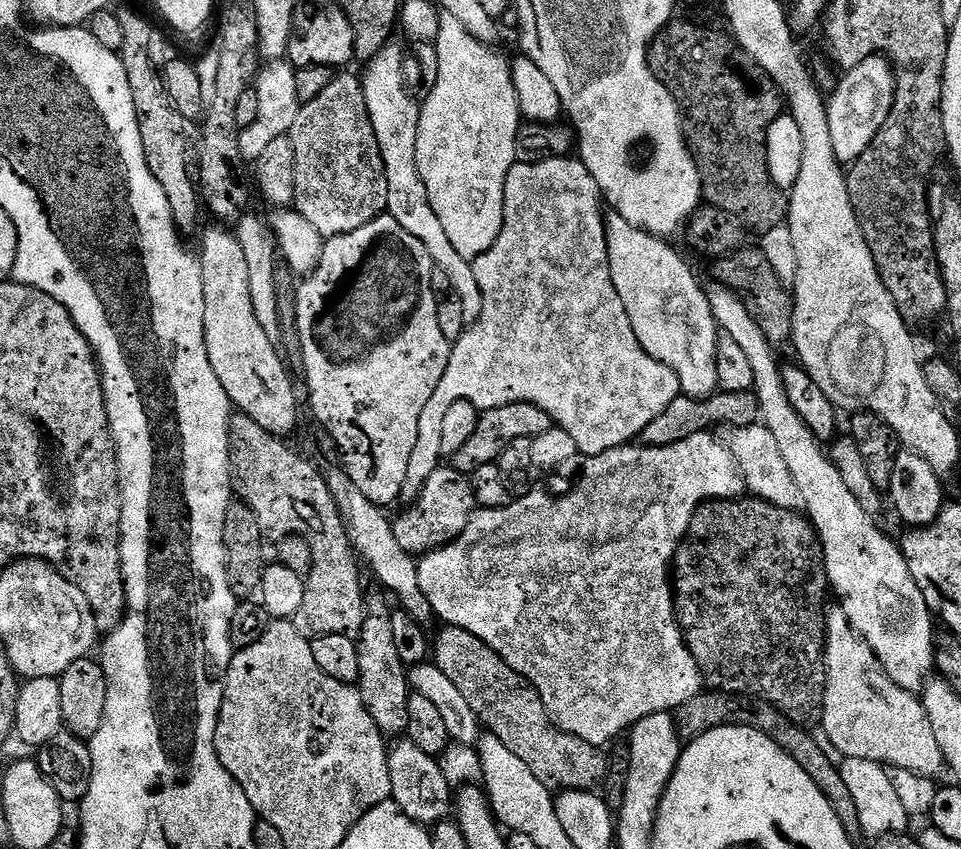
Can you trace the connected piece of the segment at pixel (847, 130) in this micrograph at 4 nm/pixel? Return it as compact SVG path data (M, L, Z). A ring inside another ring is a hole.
M883 56L866 58L841 76L844 77L841 80L839 77L838 83L831 89L832 97L829 95L826 100L830 146L840 165L851 166L867 150L870 142L874 142L878 130L882 130L882 122L890 118L896 97L896 76L892 72L892 65Z

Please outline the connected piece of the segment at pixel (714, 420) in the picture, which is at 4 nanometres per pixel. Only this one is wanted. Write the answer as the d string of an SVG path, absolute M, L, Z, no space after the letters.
M717 390L711 396L706 396L702 400L694 400L691 396L683 394L676 396L646 430L638 440L643 447L653 448L654 446L674 446L674 442L682 442L682 438L690 438L699 432L719 429L721 426L730 428L745 428L751 424L761 423L760 403L755 391L750 392L725 392Z

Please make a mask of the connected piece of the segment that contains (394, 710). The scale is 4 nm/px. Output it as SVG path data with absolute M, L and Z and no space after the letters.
M369 595L366 600L364 625L358 633L358 670L360 671L360 697L378 730L386 738L400 738L408 730L408 668L398 658L394 647L393 609L383 600L383 595Z

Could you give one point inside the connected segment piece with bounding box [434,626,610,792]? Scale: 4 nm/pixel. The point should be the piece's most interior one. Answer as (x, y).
(506, 703)

